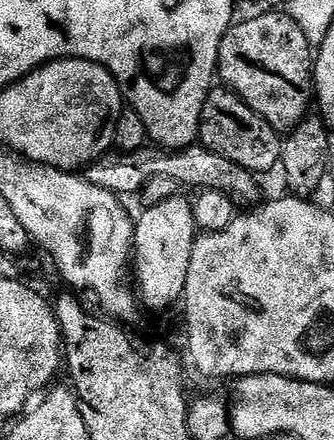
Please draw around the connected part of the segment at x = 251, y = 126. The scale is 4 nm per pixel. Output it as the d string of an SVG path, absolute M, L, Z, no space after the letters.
M225 86L219 88L210 91L209 98L205 101L201 111L200 147L207 149L208 152L219 154L239 166L243 166L247 172L260 174L260 172L269 172L272 168L276 169L281 159L282 137L258 112L251 110L251 106L247 106L236 92Z

